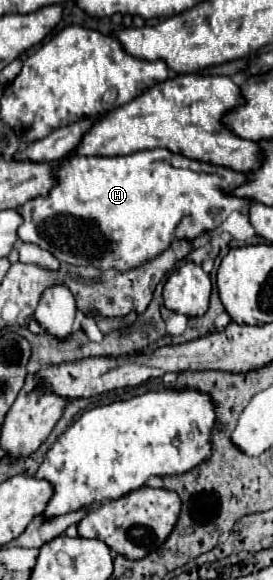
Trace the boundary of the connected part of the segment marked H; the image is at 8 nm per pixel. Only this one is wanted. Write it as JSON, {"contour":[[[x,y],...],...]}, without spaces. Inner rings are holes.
{"contour":[[[166,148],[142,150],[128,156],[74,156],[64,160],[56,172],[58,186],[50,196],[26,202],[18,212],[24,224],[18,228],[18,236],[24,242],[32,242],[52,252],[64,264],[96,266],[102,270],[128,272],[158,258],[170,248],[174,240],[194,240],[202,234],[214,232],[230,212],[248,212],[252,200],[232,194],[238,186],[246,184],[248,174],[236,172],[226,166],[214,166],[208,162],[192,160],[182,154],[174,154]]]}

